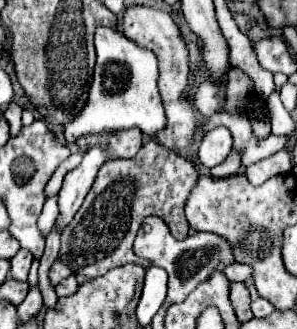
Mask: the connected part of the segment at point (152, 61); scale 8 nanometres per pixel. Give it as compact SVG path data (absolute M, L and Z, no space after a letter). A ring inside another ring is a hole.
M99 27L95 31L95 49L97 49L97 65L95 65L93 81L91 81L91 87L87 93L87 101L85 101L83 109L77 113L77 117L65 125L66 141L75 143L75 139L79 135L99 133L105 129L117 131L117 129L131 129L131 127L141 129L149 137L155 137L167 125L165 109L163 109L159 89L157 89L159 71L157 71L155 55L151 51L131 43L121 31L107 29L107 27ZM109 63L121 63L129 69L127 87L121 93L103 91L103 71L105 71L105 65L109 65Z

